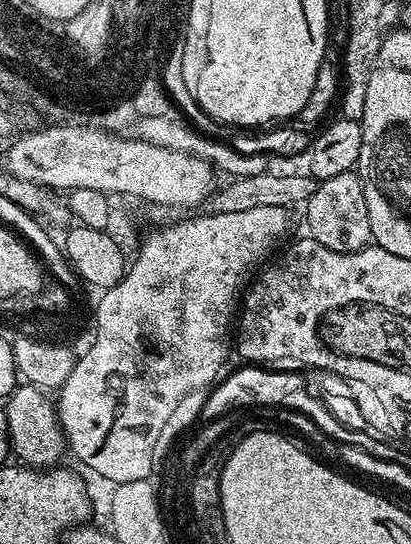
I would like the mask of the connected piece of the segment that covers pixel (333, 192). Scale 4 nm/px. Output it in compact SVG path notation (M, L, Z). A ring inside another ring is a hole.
M358 173L342 174L324 178L318 183L316 191L305 203L307 209L307 226L310 237L317 244L333 252L352 254L372 245L369 228L369 208L365 204L365 188Z

